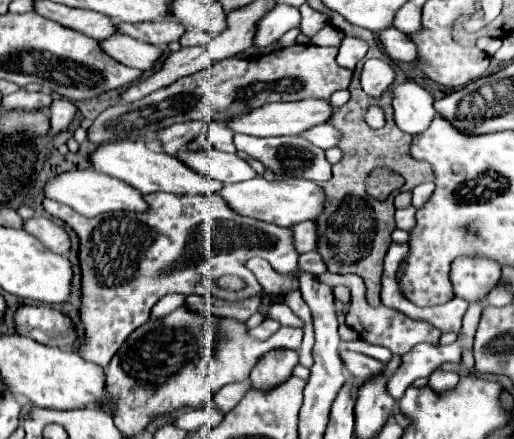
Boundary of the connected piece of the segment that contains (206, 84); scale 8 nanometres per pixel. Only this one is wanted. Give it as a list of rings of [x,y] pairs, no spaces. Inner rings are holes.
[[[294,44],[264,56],[246,60],[228,58],[194,76],[178,80],[170,88],[160,88],[134,104],[116,104],[104,110],[88,130],[94,144],[124,140],[156,132],[176,122],[190,120],[226,120],[230,116],[248,112],[268,102],[296,102],[296,100],[328,100],[338,90],[348,90],[352,72],[336,64],[338,48],[322,48],[314,44]],[[250,100],[250,102],[244,102]]]

